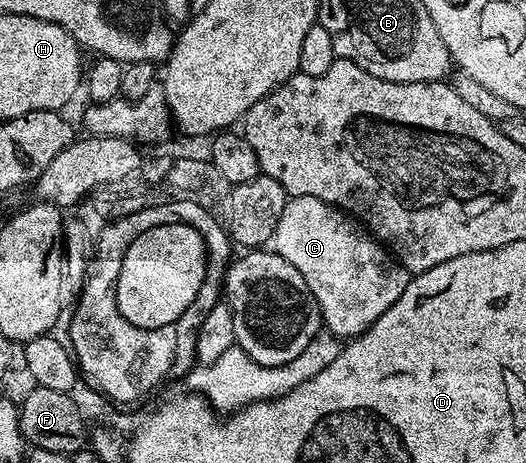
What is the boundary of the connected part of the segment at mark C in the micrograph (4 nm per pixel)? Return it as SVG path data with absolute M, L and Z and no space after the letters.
M294 195L286 202L283 217L279 217L279 225L275 225L271 247L279 257L283 257L283 261L291 261L291 265L303 273L321 307L322 324L342 341L362 335L372 323L379 321L379 317L383 317L383 313L403 297L403 289L407 289L411 278L410 271L402 267L354 216L319 197Z

